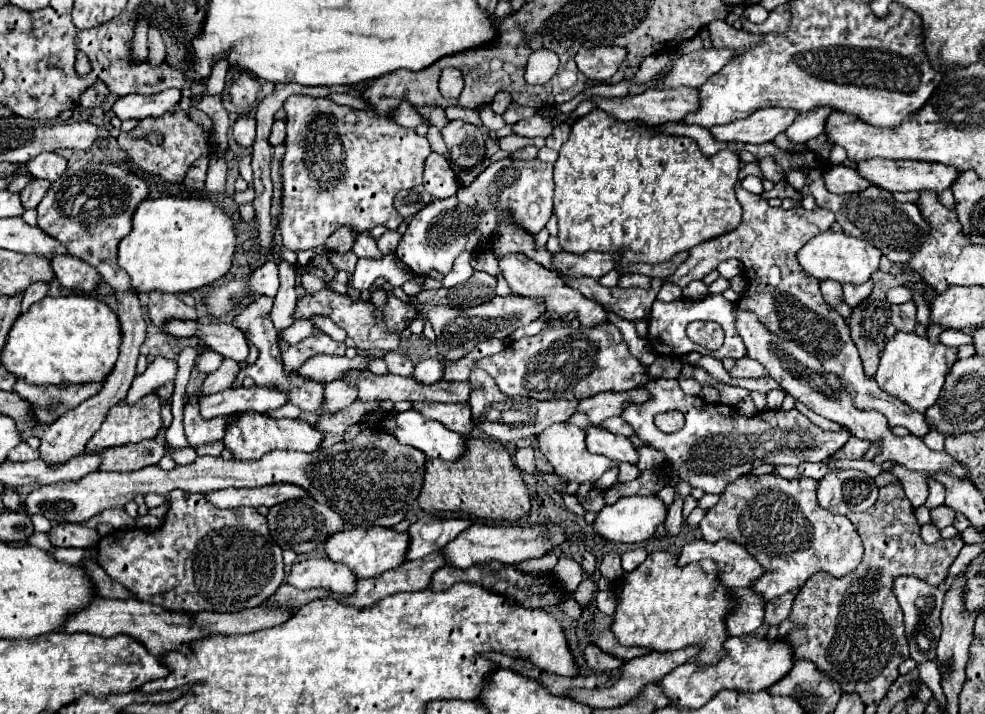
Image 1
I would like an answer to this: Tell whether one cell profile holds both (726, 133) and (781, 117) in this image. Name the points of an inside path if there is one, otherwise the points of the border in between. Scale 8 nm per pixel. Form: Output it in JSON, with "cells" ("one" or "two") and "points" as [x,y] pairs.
{"cells":"one","points":[[754,120]]}

